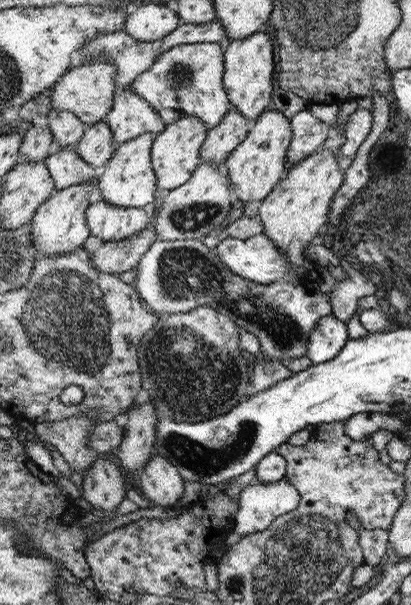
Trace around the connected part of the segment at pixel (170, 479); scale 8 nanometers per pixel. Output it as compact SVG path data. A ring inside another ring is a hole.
M153 454L139 474L141 491L155 505L173 508L173 503L183 495L183 479L179 469L161 454Z

